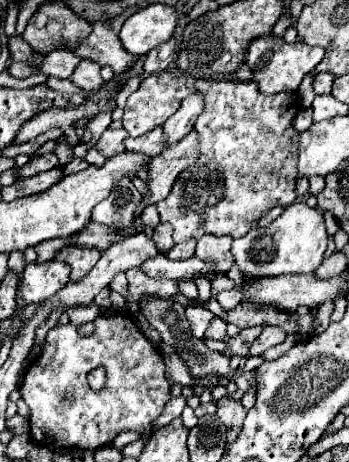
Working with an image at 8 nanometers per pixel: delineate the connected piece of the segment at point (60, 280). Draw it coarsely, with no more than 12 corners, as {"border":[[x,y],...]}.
{"border":[[49,260],[25,266],[23,302],[47,300],[69,282],[69,268]]}

